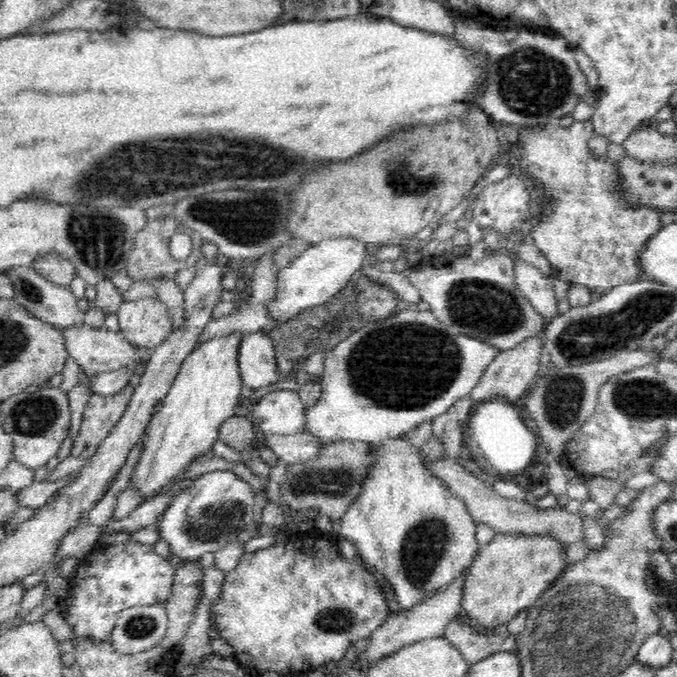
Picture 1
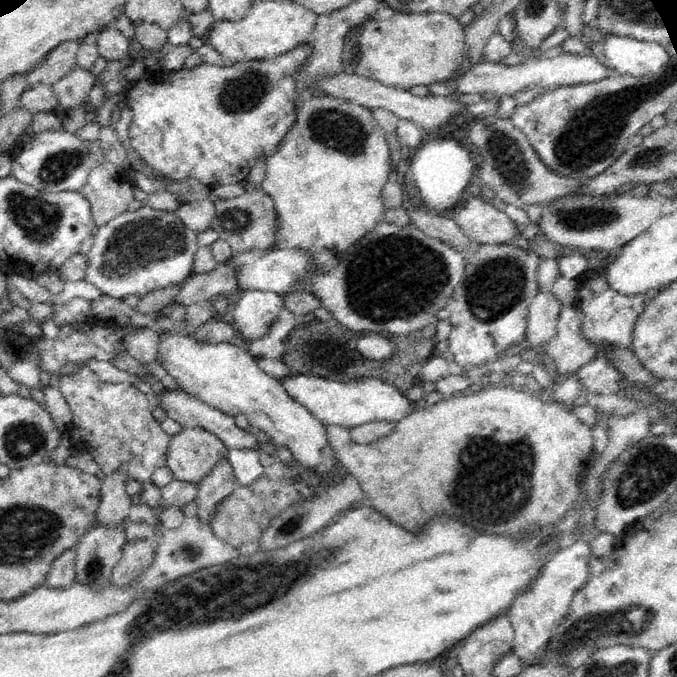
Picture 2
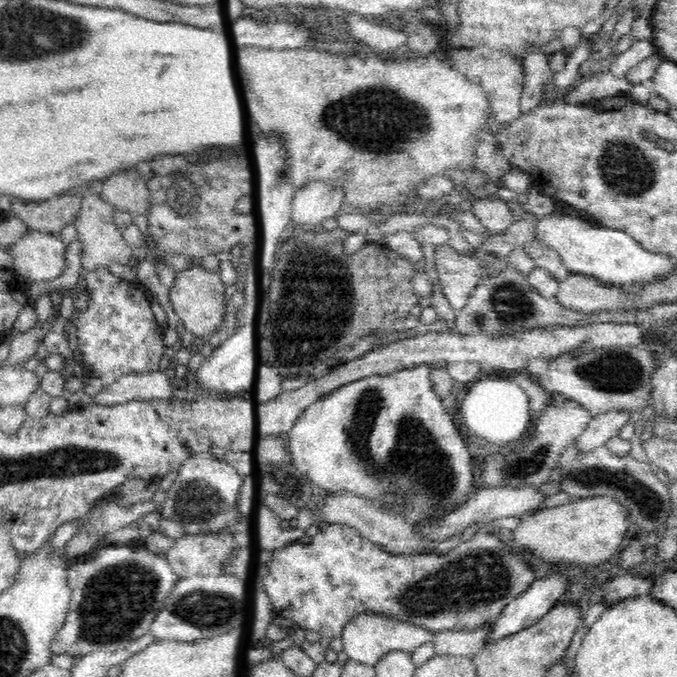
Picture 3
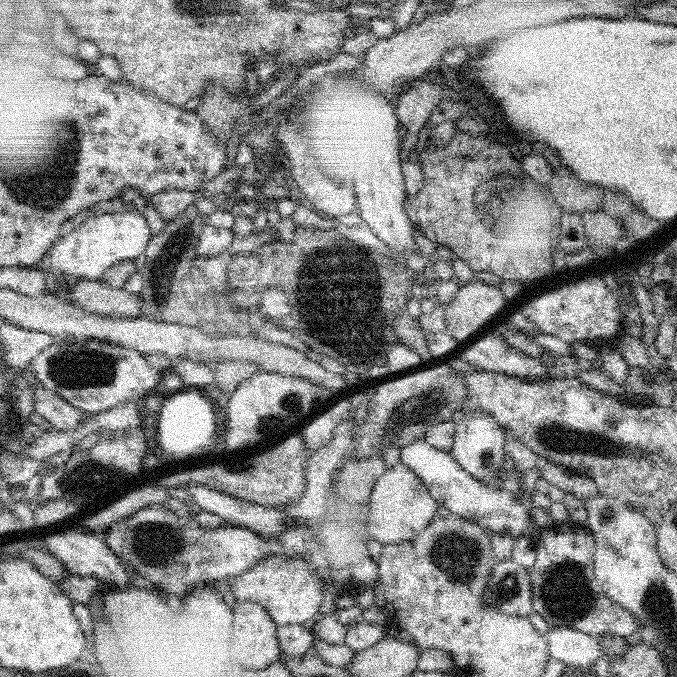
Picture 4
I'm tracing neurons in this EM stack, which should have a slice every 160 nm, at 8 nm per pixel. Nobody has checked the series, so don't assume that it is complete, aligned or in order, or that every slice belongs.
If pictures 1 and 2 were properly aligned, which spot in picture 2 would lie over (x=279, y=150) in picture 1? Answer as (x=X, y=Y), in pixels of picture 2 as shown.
(x=385, y=534)

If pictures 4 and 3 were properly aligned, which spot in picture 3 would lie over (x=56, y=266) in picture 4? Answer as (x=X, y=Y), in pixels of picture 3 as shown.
(x=620, y=261)

